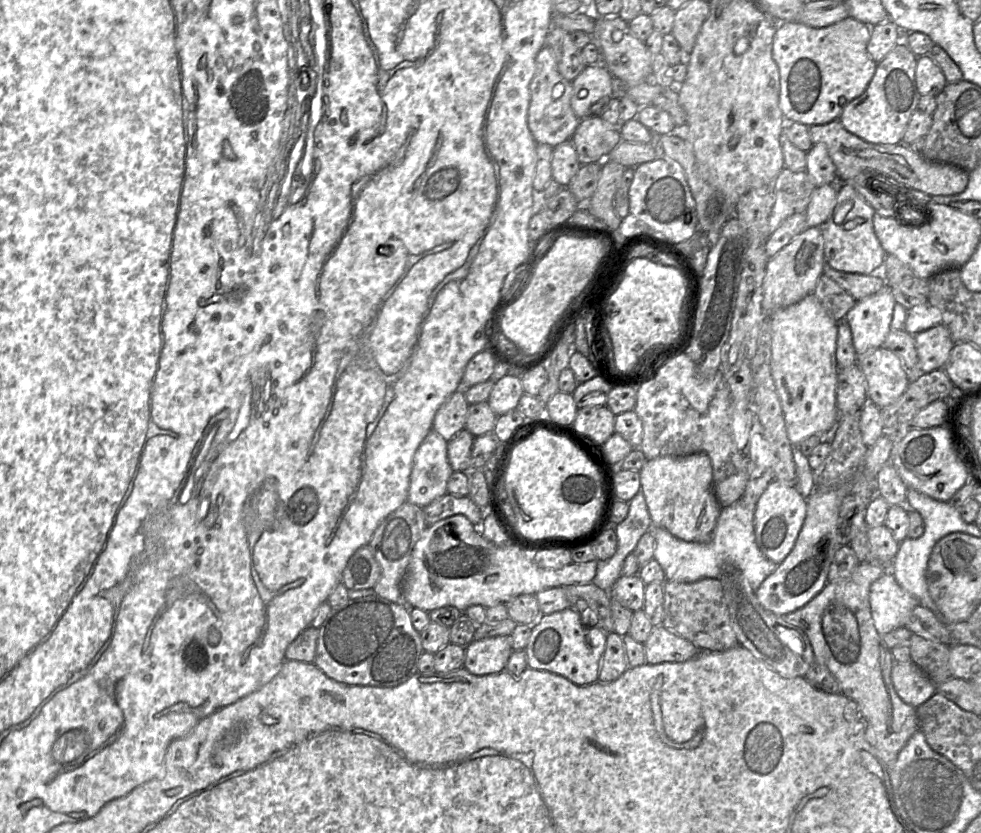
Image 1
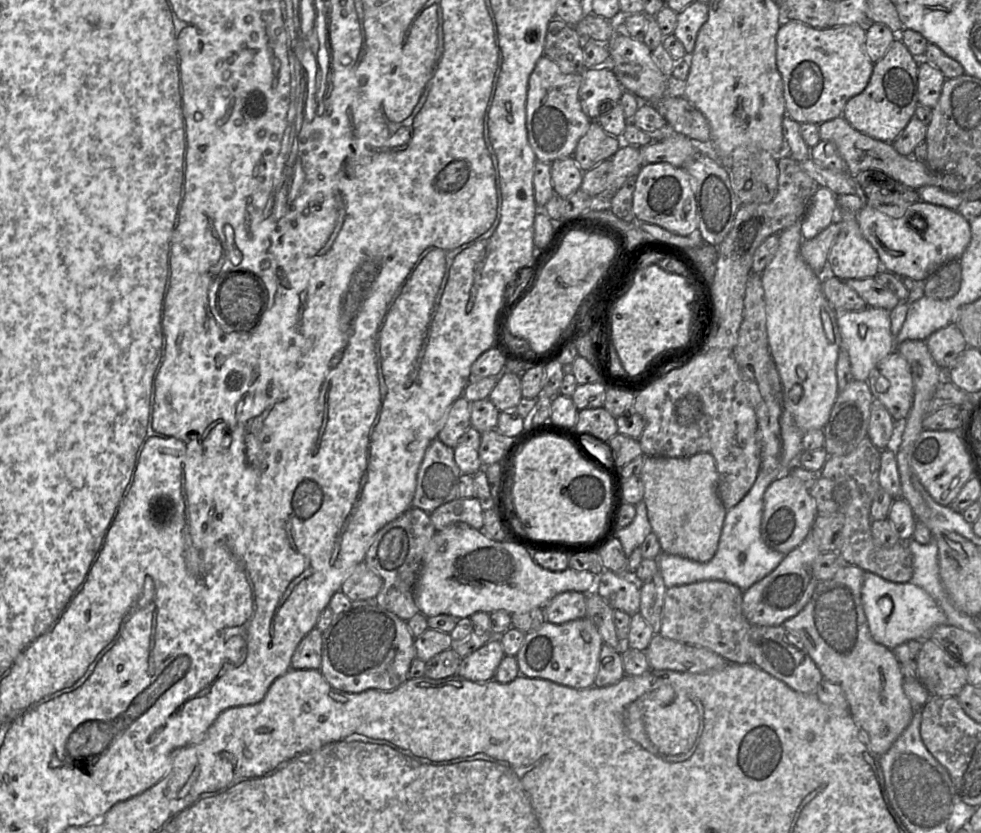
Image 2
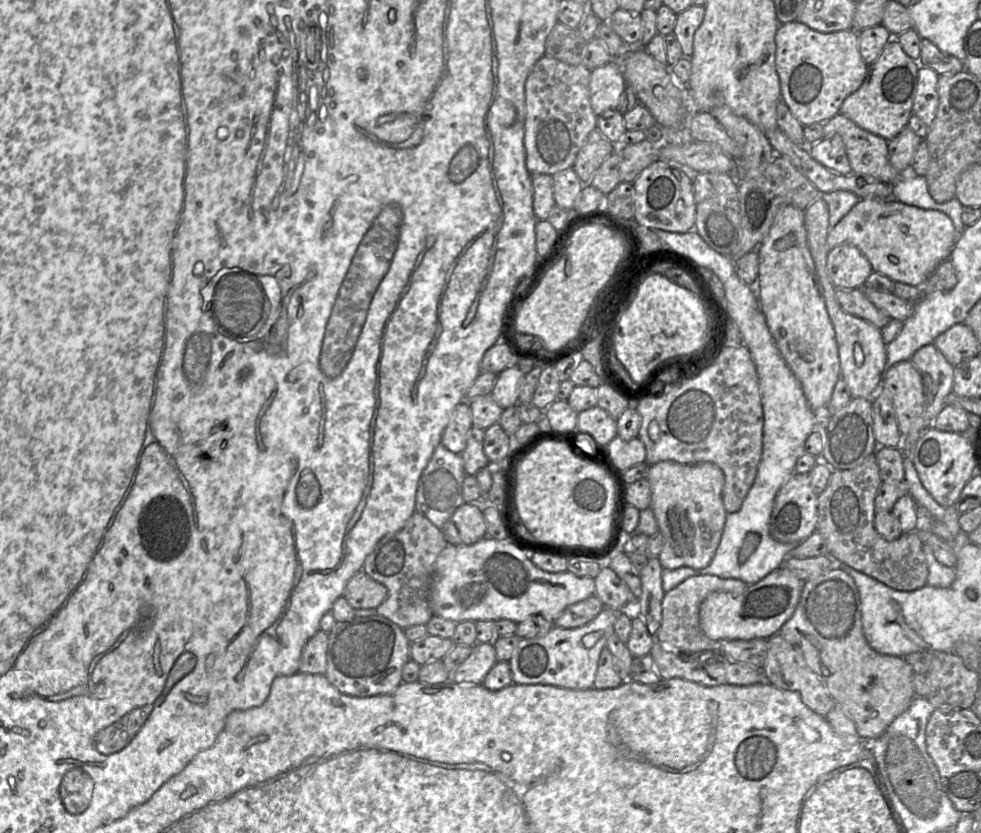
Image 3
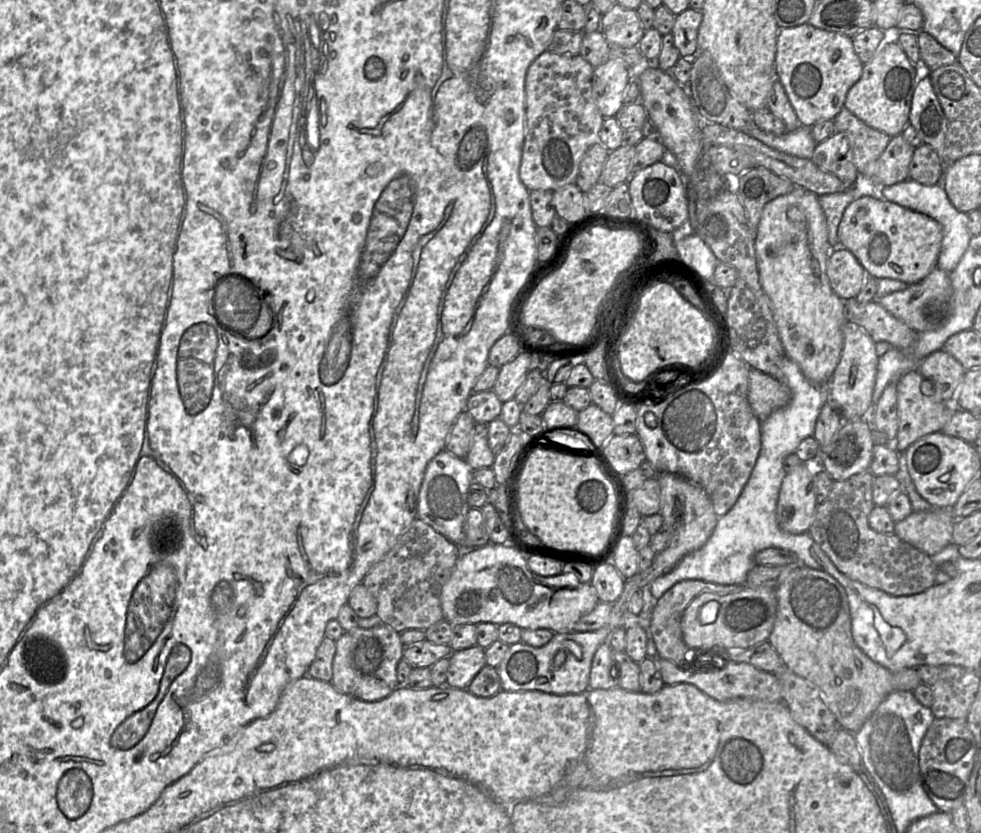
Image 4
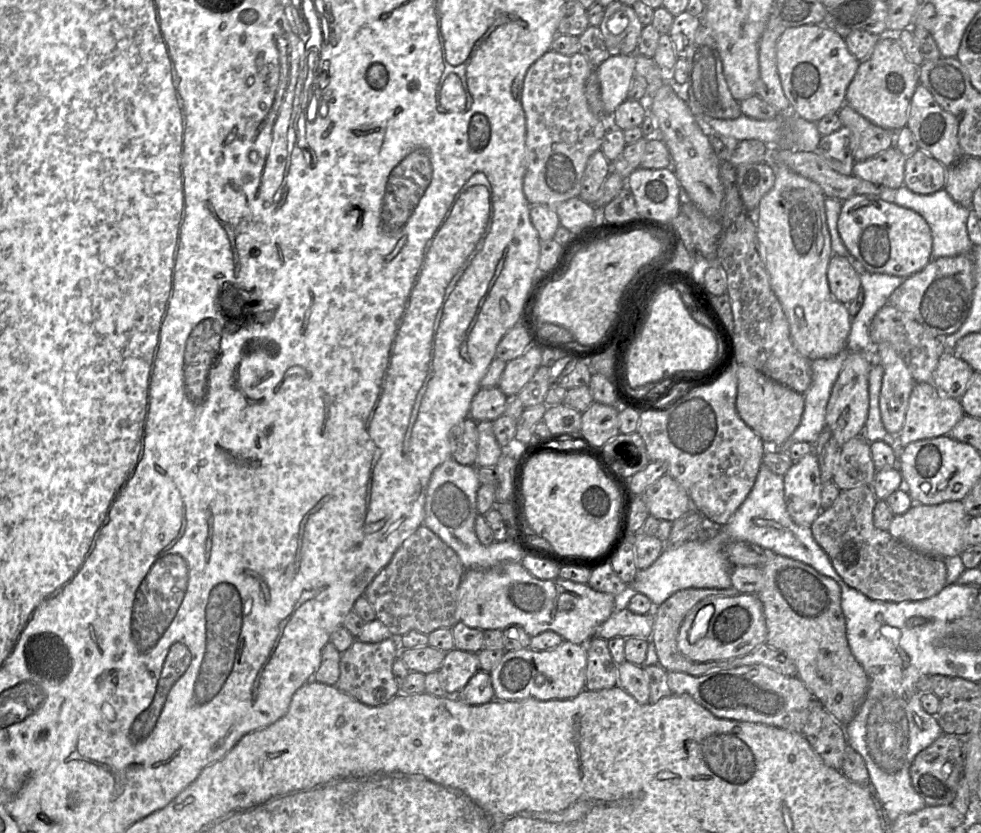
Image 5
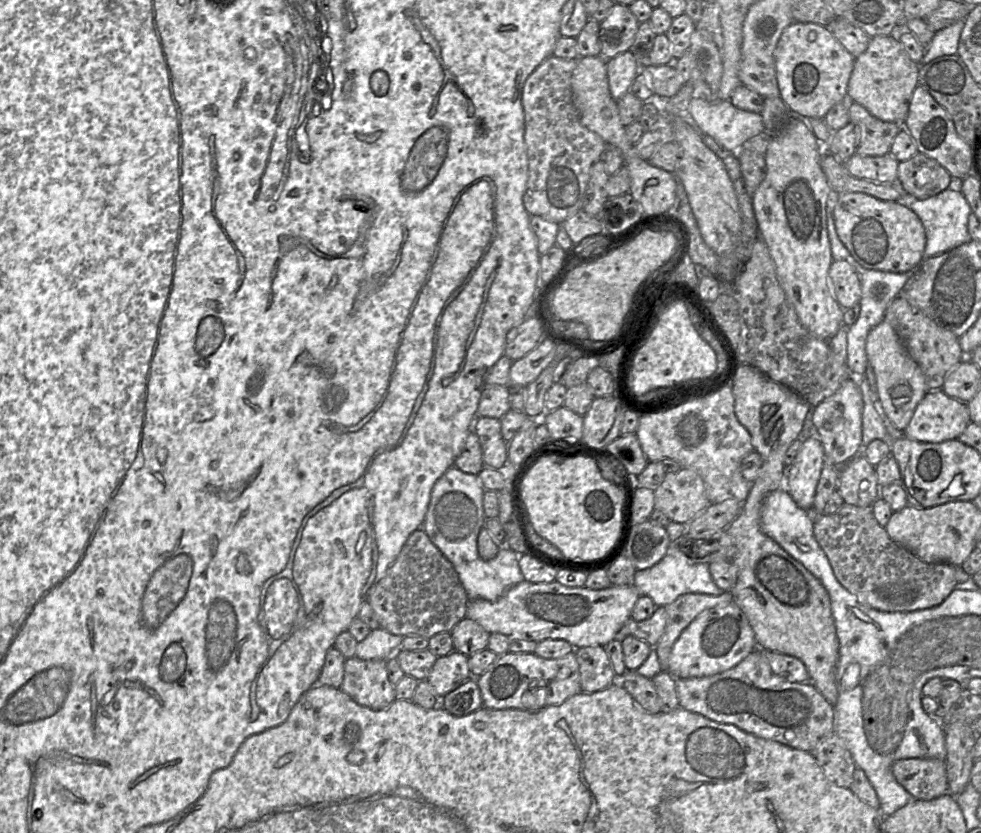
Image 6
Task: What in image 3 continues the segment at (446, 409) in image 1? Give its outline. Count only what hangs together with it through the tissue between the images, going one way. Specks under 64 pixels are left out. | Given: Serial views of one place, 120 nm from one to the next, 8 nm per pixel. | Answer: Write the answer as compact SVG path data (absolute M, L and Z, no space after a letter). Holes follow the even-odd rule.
M462 402L454 410L451 420L446 426L441 439L441 444L455 454L461 454L468 438L468 433L473 427L469 402Z

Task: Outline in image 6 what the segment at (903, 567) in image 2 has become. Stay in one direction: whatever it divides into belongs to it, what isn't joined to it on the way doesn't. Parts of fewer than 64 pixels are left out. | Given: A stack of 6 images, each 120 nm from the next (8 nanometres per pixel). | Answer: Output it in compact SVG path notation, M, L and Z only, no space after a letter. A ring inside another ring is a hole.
M844 503L842 507L833 514L822 514L819 516L814 516L814 536L819 543L820 547L823 549L827 555L829 562L832 566L834 575L840 584L845 587L850 593L854 594L858 601L862 604L868 605L874 609L884 611L884 612L912 612L922 609L927 609L931 607L938 606L941 604L950 594L956 589L957 579L956 579L956 567L950 564L944 563L927 563L915 556L906 548L897 544L891 539L886 531L885 527L882 527L876 520L873 514L872 507L858 507L848 503Z

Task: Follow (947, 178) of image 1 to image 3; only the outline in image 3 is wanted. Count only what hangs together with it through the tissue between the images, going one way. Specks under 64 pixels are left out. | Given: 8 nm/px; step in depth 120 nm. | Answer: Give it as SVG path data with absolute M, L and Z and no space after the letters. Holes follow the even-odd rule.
M841 113L823 123L824 136L838 134L843 140L853 173L893 184L900 174L891 166L888 141L856 125Z

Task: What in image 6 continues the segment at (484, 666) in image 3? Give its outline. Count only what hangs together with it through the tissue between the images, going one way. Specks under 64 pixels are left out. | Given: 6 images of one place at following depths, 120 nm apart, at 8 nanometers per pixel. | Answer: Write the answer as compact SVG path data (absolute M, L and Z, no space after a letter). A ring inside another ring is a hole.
M453 650L436 659L427 681L439 696L445 696L471 677L468 656Z

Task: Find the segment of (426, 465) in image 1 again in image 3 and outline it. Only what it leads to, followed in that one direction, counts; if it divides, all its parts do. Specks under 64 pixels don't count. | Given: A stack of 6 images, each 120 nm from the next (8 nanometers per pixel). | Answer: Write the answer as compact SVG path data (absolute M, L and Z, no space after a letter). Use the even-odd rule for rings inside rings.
M442 444L437 446L421 473L416 492L415 512L426 517L441 530L453 513L464 502L462 485L466 477L461 454L455 454Z

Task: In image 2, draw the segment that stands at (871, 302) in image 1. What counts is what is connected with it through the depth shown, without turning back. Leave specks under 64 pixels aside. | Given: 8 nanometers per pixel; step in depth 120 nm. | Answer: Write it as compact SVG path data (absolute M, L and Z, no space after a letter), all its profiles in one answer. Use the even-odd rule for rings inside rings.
M867 306L858 311L835 310L842 348L849 354L851 371L855 380L867 381L879 361L897 350L895 336L891 333L890 311Z

